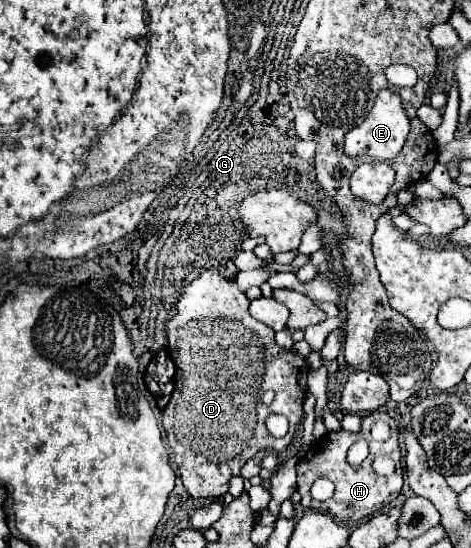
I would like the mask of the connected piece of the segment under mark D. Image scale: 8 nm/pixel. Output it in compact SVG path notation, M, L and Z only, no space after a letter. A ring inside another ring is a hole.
M122 239L108 245L108 277L92 277L92 291L102 293L110 305L120 311L128 335L132 337L136 355L140 355L140 369L152 361L152 355L166 351L176 365L176 387L170 397L170 415L166 415L166 437L174 453L174 463L180 471L182 483L192 497L220 497L228 493L228 479L238 475L242 465L258 451L282 453L300 423L306 395L306 359L294 351L280 349L274 341L274 331L266 329L260 321L250 317L250 301L236 283L226 277L224 269L212 269L212 273L200 273L196 279L188 277L156 277L146 265L122 265ZM272 389L276 393L270 405L262 403L262 393ZM274 413L282 413L290 419L290 431L286 437L272 437L266 431L266 419Z

